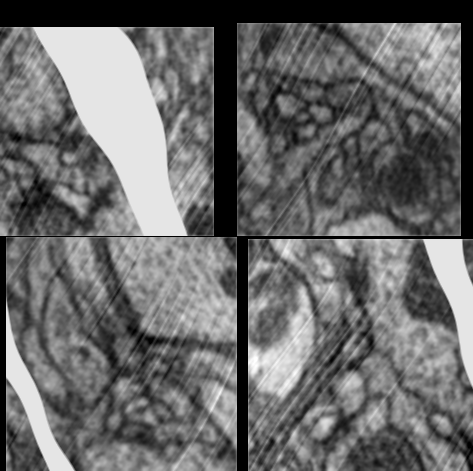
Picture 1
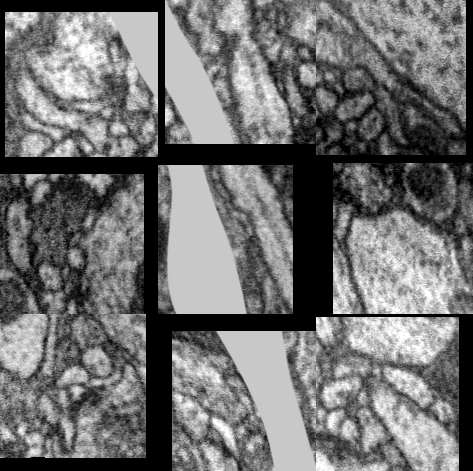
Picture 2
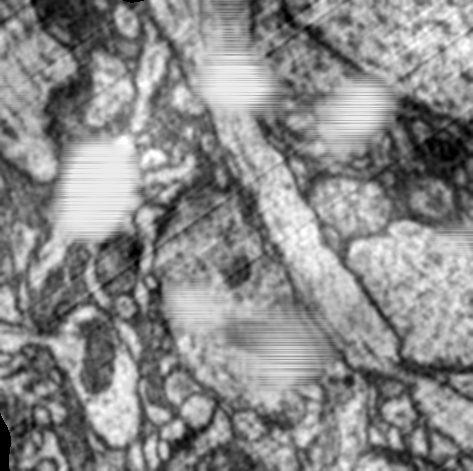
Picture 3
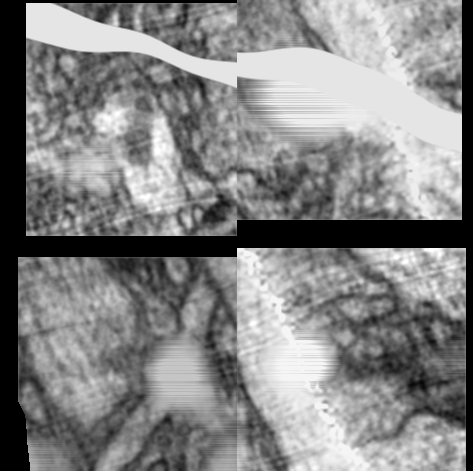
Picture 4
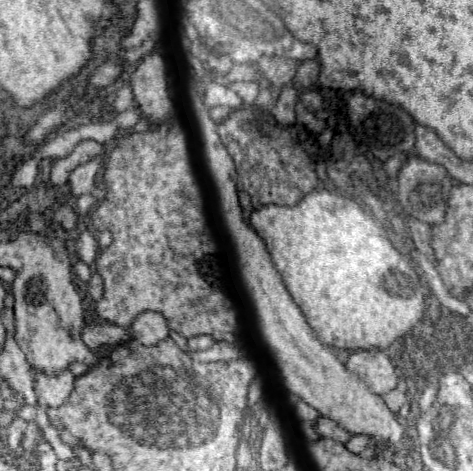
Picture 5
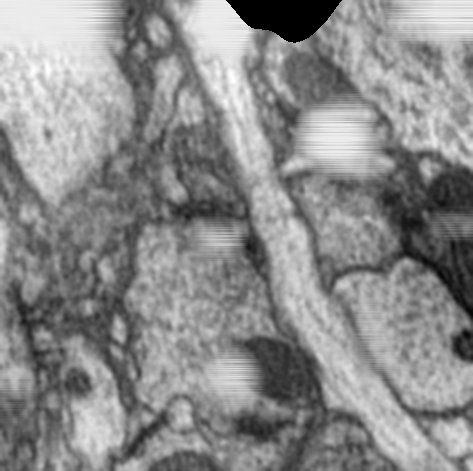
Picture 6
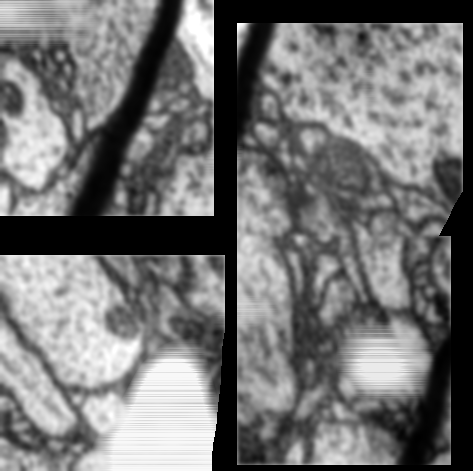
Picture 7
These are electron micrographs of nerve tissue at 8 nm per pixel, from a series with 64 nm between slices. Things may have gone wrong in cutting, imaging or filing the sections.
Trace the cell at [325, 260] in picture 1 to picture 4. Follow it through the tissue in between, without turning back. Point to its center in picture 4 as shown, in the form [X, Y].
[161, 74]

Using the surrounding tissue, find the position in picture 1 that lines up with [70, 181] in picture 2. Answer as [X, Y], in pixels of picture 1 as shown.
[46, 203]

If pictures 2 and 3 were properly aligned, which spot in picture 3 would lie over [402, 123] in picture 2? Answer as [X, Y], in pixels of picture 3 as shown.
[411, 140]

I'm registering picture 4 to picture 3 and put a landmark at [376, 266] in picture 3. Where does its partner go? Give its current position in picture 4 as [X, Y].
[386, 466]

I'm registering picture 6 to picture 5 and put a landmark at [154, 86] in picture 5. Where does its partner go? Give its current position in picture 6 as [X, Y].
[168, 174]

